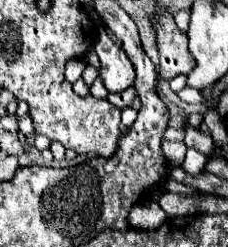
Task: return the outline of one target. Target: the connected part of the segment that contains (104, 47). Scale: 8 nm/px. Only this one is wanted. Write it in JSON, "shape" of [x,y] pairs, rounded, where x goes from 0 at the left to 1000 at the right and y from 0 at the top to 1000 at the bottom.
{"shape":[[[434,109],[425,126],[425,166],[408,198],[434,223],[434,247],[443,247],[434,304],[478,377],[522,377],[583,344],[592,296],[583,296],[583,263],[566,255],[566,231],[548,231],[548,206],[513,190],[478,158],[478,142],[461,142],[452,109]]]}

